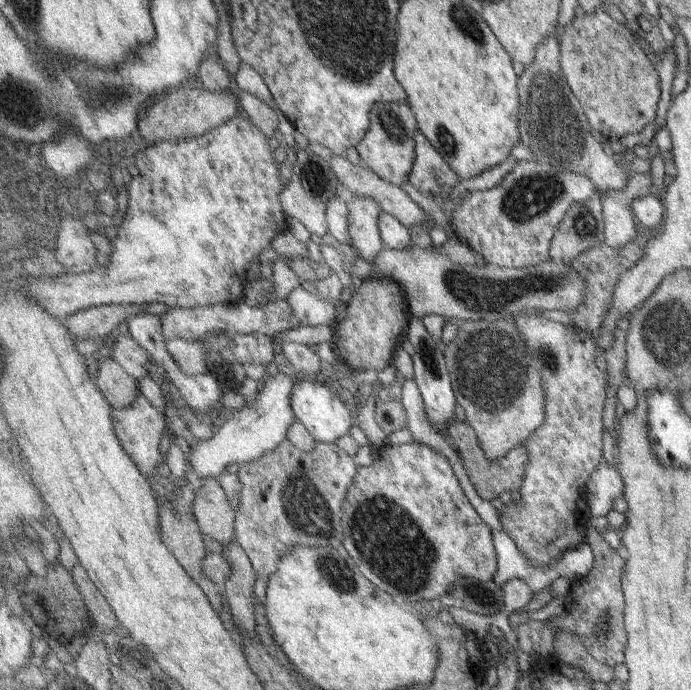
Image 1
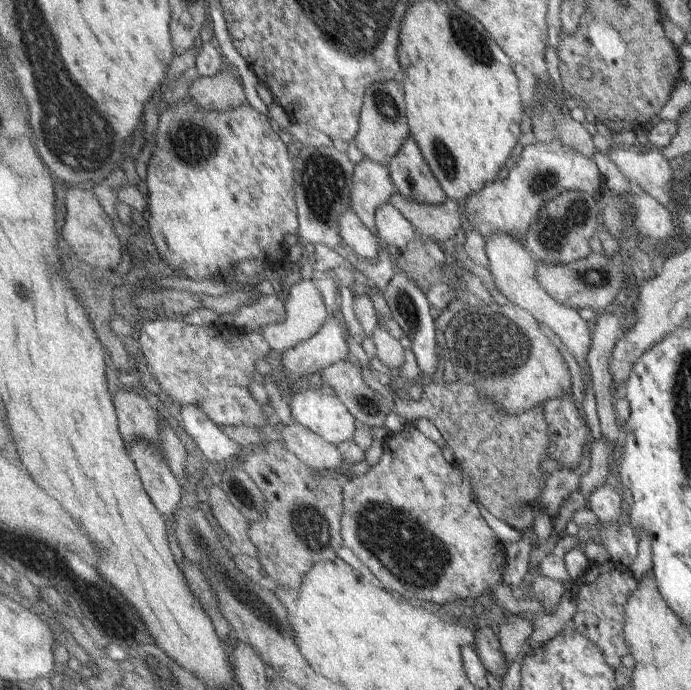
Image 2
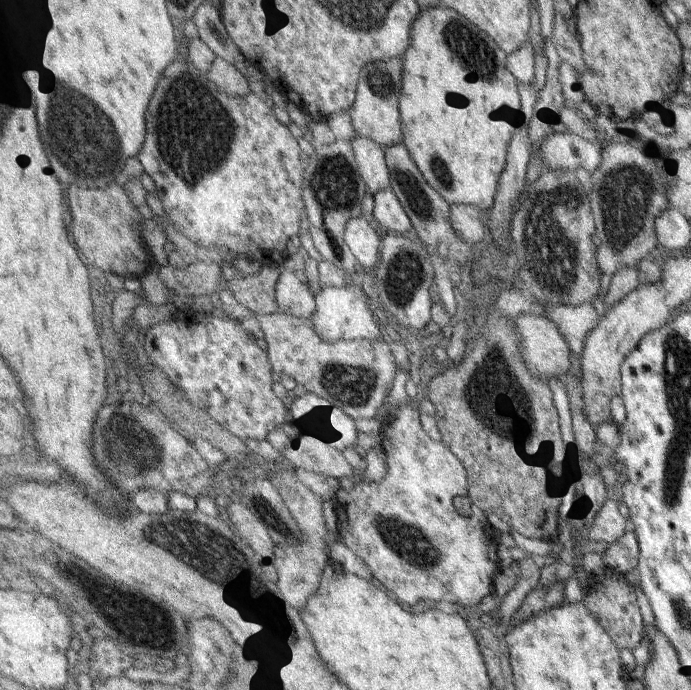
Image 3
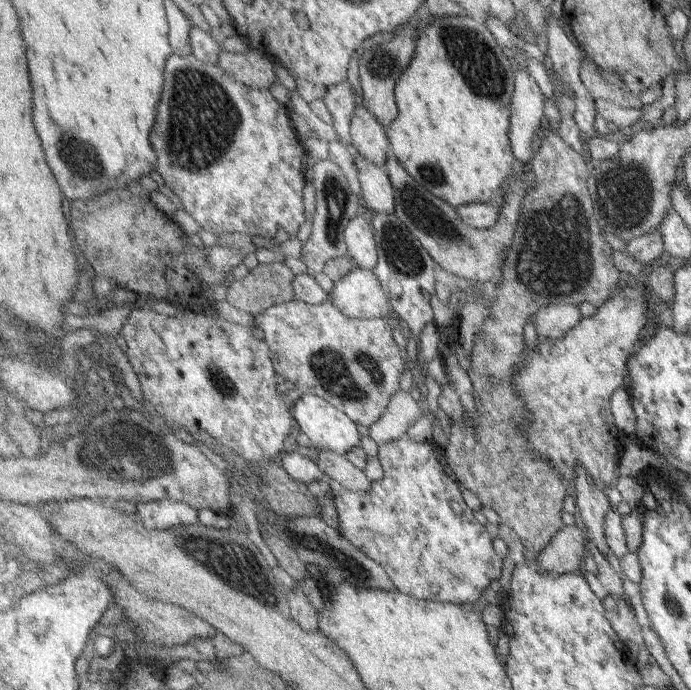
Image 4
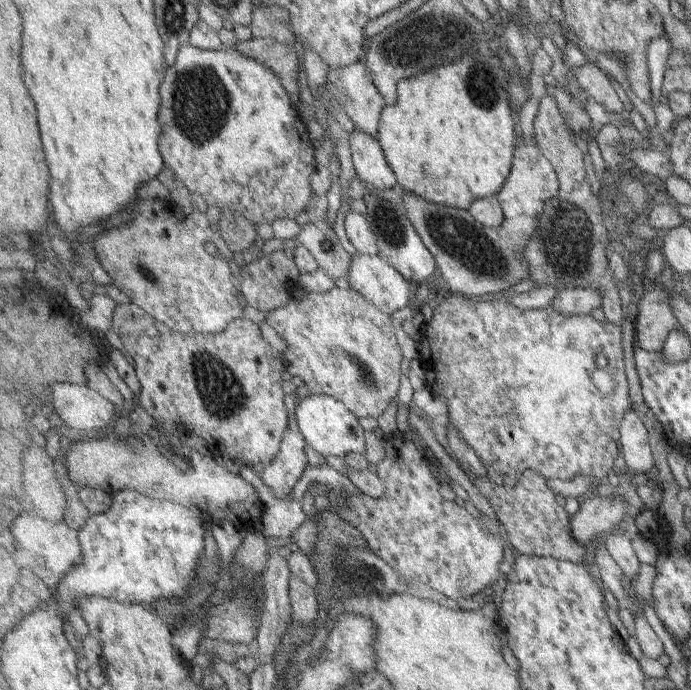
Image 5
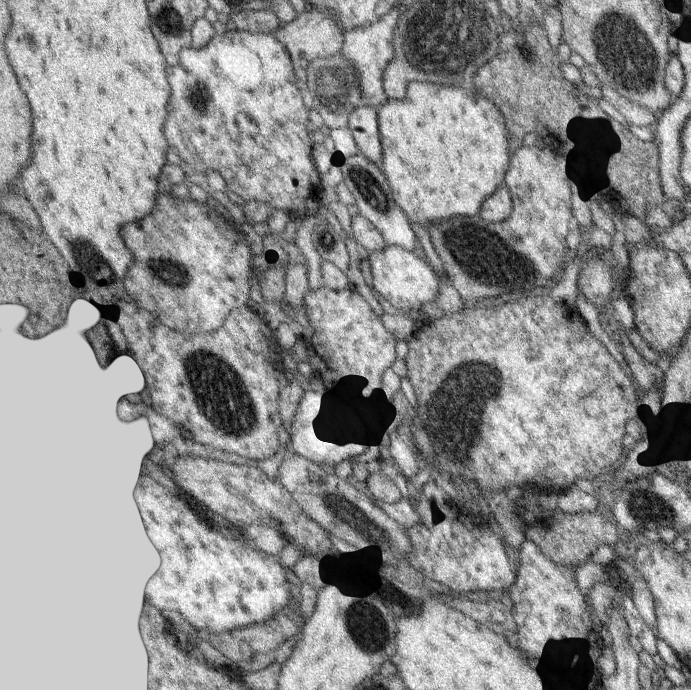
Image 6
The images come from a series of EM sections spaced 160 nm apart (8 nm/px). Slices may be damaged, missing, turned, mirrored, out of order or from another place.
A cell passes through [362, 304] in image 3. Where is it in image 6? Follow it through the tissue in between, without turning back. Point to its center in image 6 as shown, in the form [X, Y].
[405, 280]

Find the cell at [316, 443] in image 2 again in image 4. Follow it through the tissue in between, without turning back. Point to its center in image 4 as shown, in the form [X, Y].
[335, 466]

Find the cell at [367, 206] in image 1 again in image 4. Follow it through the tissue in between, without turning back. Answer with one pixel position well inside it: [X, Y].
[371, 138]

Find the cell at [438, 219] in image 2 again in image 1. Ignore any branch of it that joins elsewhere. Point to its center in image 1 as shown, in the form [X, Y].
[362, 181]

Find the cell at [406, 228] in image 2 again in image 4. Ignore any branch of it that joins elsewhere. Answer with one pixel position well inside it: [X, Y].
[377, 187]

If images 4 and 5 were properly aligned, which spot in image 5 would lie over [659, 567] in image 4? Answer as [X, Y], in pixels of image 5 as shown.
[659, 567]

